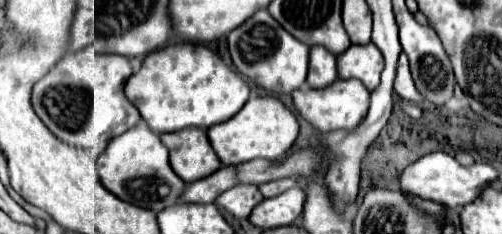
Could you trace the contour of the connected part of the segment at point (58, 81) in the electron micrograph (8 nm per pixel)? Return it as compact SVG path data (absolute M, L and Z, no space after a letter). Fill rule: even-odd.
M93 48L65 54L57 66L35 84L33 108L59 140L85 148L97 158L111 138L121 136L141 120L141 114L125 96L125 82L131 74L131 62L125 56L97 54Z

